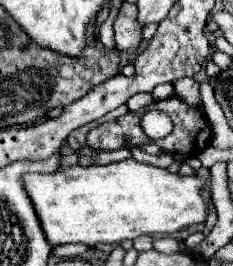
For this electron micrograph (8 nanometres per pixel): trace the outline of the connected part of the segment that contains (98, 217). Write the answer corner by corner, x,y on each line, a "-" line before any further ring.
125,159
109,165
69,167
67,171
59,169
55,173
27,173
23,181
51,245
81,243
87,247
95,247
99,243
119,245
121,241
135,239
139,235
173,235
193,225
205,223
209,213
209,199
203,193
205,179
201,179
197,173
169,173
169,169
139,163
135,159

